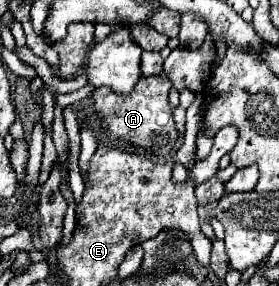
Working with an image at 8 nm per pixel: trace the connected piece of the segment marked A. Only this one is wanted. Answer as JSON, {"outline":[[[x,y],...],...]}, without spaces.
{"outline":[[[165,73],[151,75],[151,77],[141,75],[141,79],[137,81],[131,93],[119,95],[109,87],[99,87],[95,89],[91,101],[101,121],[107,127],[105,133],[111,139],[117,139],[123,145],[131,145],[131,147],[125,147],[127,151],[143,149],[143,151],[151,151],[159,159],[165,159],[173,151],[173,145],[179,137],[173,121],[173,109],[169,105],[169,89],[171,89],[171,81],[167,79]]]}

